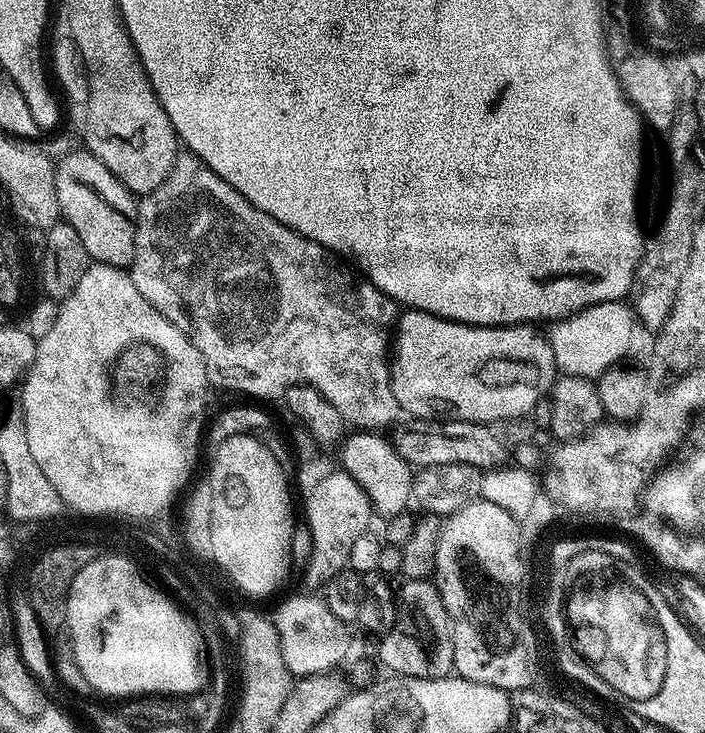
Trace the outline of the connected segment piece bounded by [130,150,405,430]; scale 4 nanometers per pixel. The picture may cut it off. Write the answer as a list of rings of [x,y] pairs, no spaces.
[[[187,150],[177,155],[166,182],[162,182],[162,186],[158,186],[152,192],[143,193],[136,205],[136,257],[130,265],[134,286],[138,286],[138,294],[142,294],[142,298],[146,298],[146,302],[150,302],[154,310],[161,312],[170,322],[174,322],[174,326],[178,326],[178,330],[182,330],[186,338],[194,342],[198,354],[202,354],[206,362],[208,383],[213,389],[225,388],[228,392],[245,392],[248,396],[280,398],[290,386],[313,384],[335,406],[341,420],[353,429],[395,429],[401,423],[400,416],[405,415],[404,407],[398,402],[398,398],[394,398],[390,367],[390,341],[393,339],[394,325],[398,320],[398,305],[385,292],[374,287],[355,267],[340,263],[344,262],[337,253],[330,252],[318,242],[290,230],[290,226],[282,226],[282,222],[258,210],[258,206],[254,206],[245,196],[238,194],[238,190],[234,190],[230,182],[218,178],[214,170],[207,168],[199,158]]]

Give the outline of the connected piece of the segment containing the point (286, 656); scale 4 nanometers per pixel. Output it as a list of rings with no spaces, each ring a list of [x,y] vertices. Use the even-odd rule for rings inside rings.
[[[308,594],[312,596],[292,596],[289,600],[284,600],[276,608],[276,616],[274,615],[274,623],[278,630],[278,638],[282,646],[282,658],[286,662],[289,672],[293,677],[317,676],[323,672],[331,672],[339,669],[340,663],[348,656],[348,651],[352,648],[352,636],[349,625],[344,624],[334,614],[334,610],[330,610],[330,606],[323,598],[316,594]]]

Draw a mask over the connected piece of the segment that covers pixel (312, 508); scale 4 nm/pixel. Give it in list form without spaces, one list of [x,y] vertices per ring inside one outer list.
[[[334,470],[328,477],[322,479],[314,490],[303,497],[306,527],[313,538],[313,552],[306,563],[308,570],[309,589],[320,590],[334,578],[343,568],[348,567],[350,550],[354,542],[369,531],[368,524],[374,517],[374,507],[371,497],[364,491],[362,485],[349,472]]]

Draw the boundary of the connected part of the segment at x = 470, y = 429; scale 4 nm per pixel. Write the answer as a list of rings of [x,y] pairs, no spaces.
[[[416,418],[408,423],[412,424],[406,425],[405,423],[395,433],[397,436],[394,436],[394,443],[396,452],[406,463],[412,465],[413,469],[461,464],[462,466],[474,466],[481,470],[491,470],[501,469],[509,463],[510,448],[508,452],[503,438],[495,432],[497,430],[495,427],[486,424],[471,424],[465,420],[449,420],[446,424],[448,432],[443,432],[442,429],[432,425],[435,423],[424,418]]]

